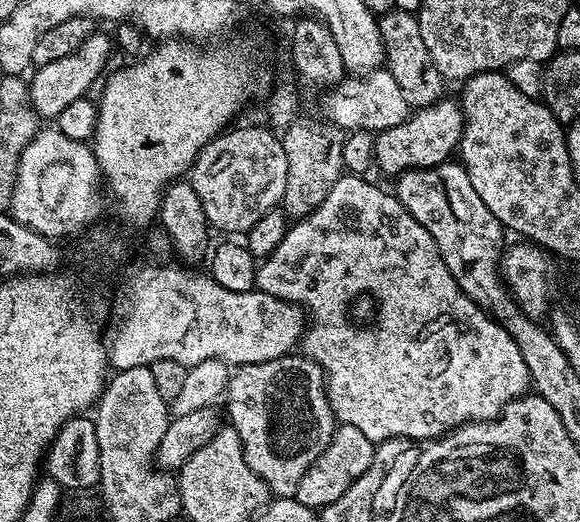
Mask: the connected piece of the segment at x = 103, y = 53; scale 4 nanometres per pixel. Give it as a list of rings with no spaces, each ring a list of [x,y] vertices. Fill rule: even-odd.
[[[94,32],[89,35],[87,41],[79,44],[79,48],[75,48],[67,56],[63,56],[51,64],[36,67],[32,71],[32,74],[34,73],[33,79],[30,77],[27,85],[29,88],[29,105],[33,107],[38,119],[55,120],[59,116],[59,112],[63,112],[63,108],[69,107],[75,100],[86,97],[90,93],[89,89],[93,85],[96,87],[99,79],[106,73],[105,65],[109,62],[109,53],[112,50],[115,50],[114,39],[110,35],[108,38],[105,34]]]

